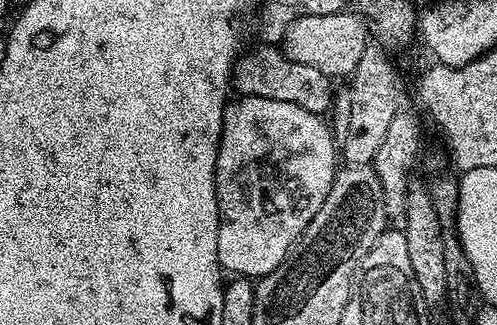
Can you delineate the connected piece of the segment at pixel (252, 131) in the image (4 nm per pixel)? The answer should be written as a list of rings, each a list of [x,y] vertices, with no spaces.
[[[239,96],[228,103],[223,112],[223,133],[215,167],[219,203],[217,258],[224,273],[258,278],[277,270],[305,226],[309,226],[313,214],[321,210],[321,202],[325,202],[337,171],[337,140],[331,137],[323,119],[320,113],[301,110],[293,102],[277,102],[273,98]]]

